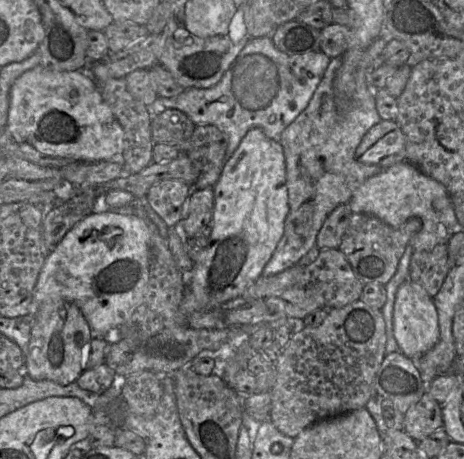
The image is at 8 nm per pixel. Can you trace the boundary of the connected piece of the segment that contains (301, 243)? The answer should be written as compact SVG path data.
M387 36L375 39L363 52L355 69L355 91L346 105L336 103L334 78L341 65L341 57L331 58L323 77L307 107L285 128L280 136L286 160L286 181L289 211L284 233L262 276L269 277L296 265L312 248L326 217L339 205L348 203L357 188L383 168L358 161L355 151L367 131L379 123L380 118L374 92L366 83L366 71L371 71L373 60L382 53Z

